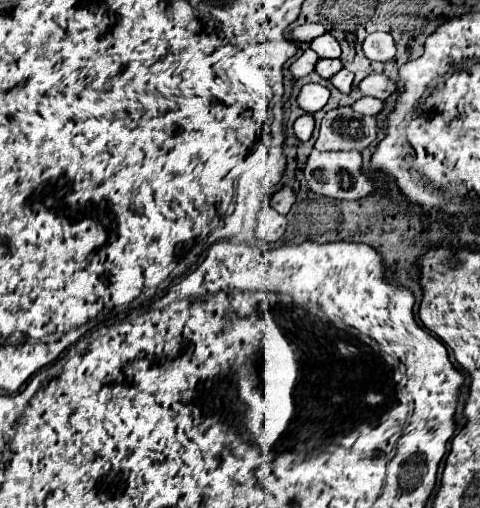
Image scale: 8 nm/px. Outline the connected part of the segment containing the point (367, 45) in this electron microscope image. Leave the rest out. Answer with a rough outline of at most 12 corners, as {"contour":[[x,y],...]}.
{"contour":[[373,32],[363,42],[369,60],[387,62],[395,42],[387,32]]}

